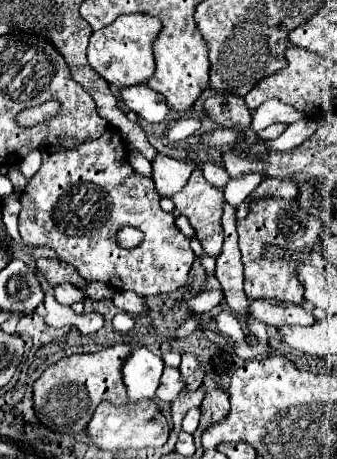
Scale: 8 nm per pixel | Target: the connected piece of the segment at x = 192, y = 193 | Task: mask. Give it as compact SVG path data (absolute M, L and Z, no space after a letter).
M196 168L188 184L170 198L176 210L188 216L196 236L208 256L218 258L222 252L224 232L222 232L222 206L224 194L220 188L214 188L202 176L202 170Z

